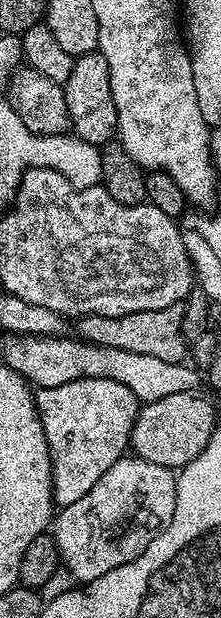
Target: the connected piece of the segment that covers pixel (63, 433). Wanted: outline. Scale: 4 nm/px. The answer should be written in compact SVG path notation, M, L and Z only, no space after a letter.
M83 378L63 386L37 388L35 399L51 458L53 502L63 509L79 502L126 455L139 401L127 386L109 378Z

